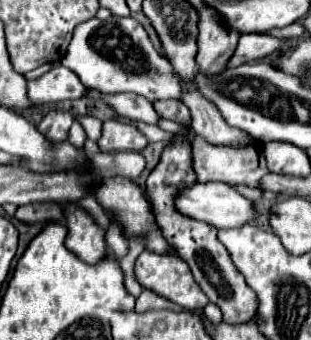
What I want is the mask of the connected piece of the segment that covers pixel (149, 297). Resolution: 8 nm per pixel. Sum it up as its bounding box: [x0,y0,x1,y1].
[136,289,188,311]

